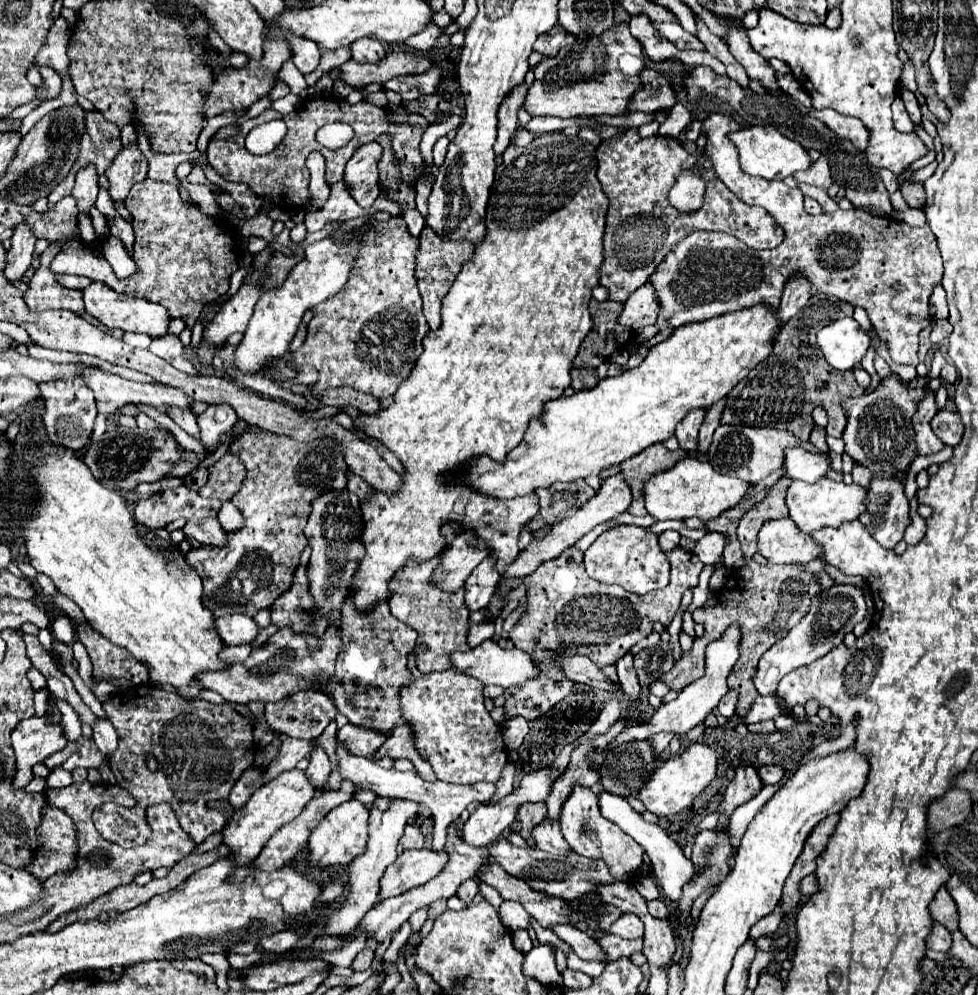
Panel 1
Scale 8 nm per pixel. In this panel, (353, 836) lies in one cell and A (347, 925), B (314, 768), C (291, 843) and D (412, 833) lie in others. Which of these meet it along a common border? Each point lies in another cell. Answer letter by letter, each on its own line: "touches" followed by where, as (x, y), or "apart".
A: touches (367, 839)
B: apart
C: touches (324, 816)
D: apart

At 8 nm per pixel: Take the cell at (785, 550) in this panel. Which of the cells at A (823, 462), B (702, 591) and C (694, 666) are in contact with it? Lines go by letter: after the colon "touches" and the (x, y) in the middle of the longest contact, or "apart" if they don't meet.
A: apart
B: apart
C: touches (763, 525)

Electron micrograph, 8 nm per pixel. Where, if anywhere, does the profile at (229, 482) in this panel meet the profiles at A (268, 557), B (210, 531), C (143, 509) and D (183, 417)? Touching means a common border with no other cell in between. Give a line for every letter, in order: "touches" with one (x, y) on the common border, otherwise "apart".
A: touches (245, 470)
B: apart
C: touches (209, 497)
D: apart

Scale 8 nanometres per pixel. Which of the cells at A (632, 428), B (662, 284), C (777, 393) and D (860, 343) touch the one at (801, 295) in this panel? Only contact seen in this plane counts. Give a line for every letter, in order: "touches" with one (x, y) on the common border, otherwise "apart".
A: touches (779, 317)
B: touches (786, 282)
C: touches (800, 310)
D: apart

